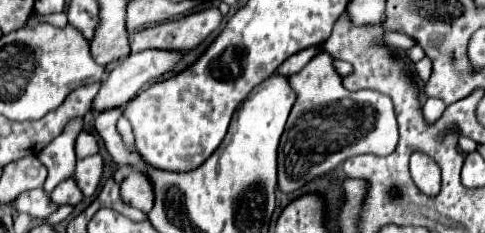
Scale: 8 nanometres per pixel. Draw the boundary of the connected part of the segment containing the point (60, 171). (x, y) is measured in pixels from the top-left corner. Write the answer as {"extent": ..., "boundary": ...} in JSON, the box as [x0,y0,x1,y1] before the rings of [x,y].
{"extent":[39,119,83,193],"boundary":[[[73,119],[65,131],[55,137],[41,153],[39,153],[39,161],[47,167],[49,175],[47,175],[47,181],[43,185],[43,191],[51,193],[61,181],[69,179],[75,171],[75,151],[73,151],[73,145],[75,145],[75,137],[81,133],[81,127],[83,127],[83,121],[81,119]]]}

